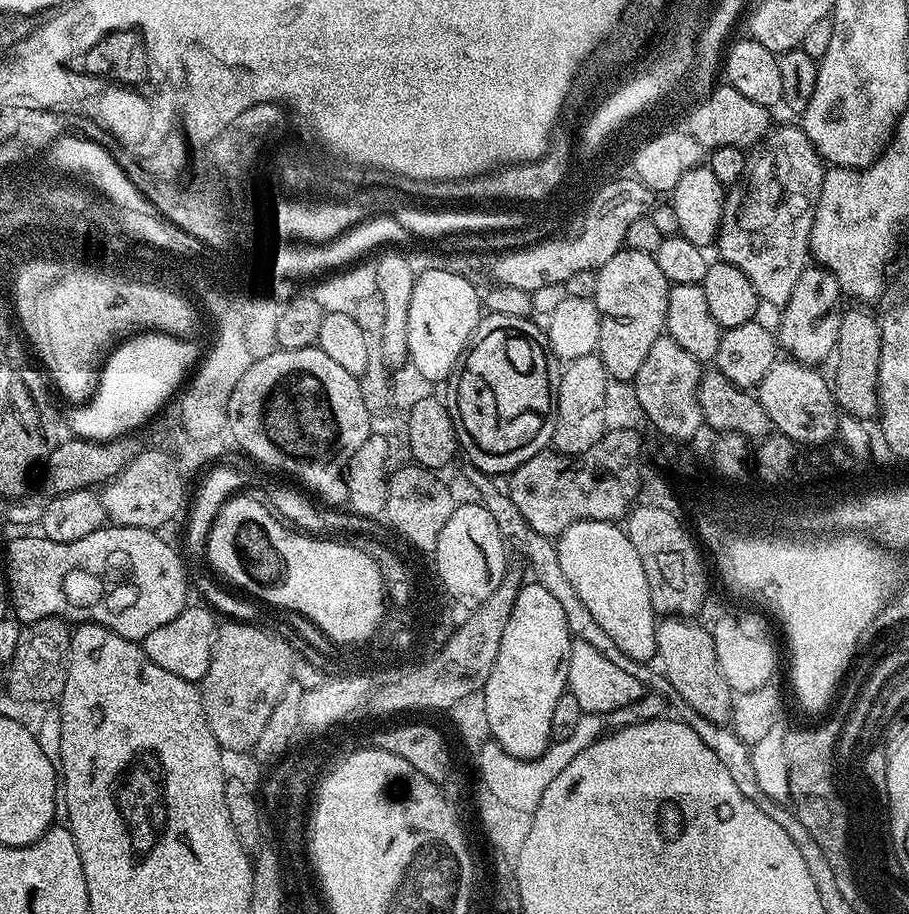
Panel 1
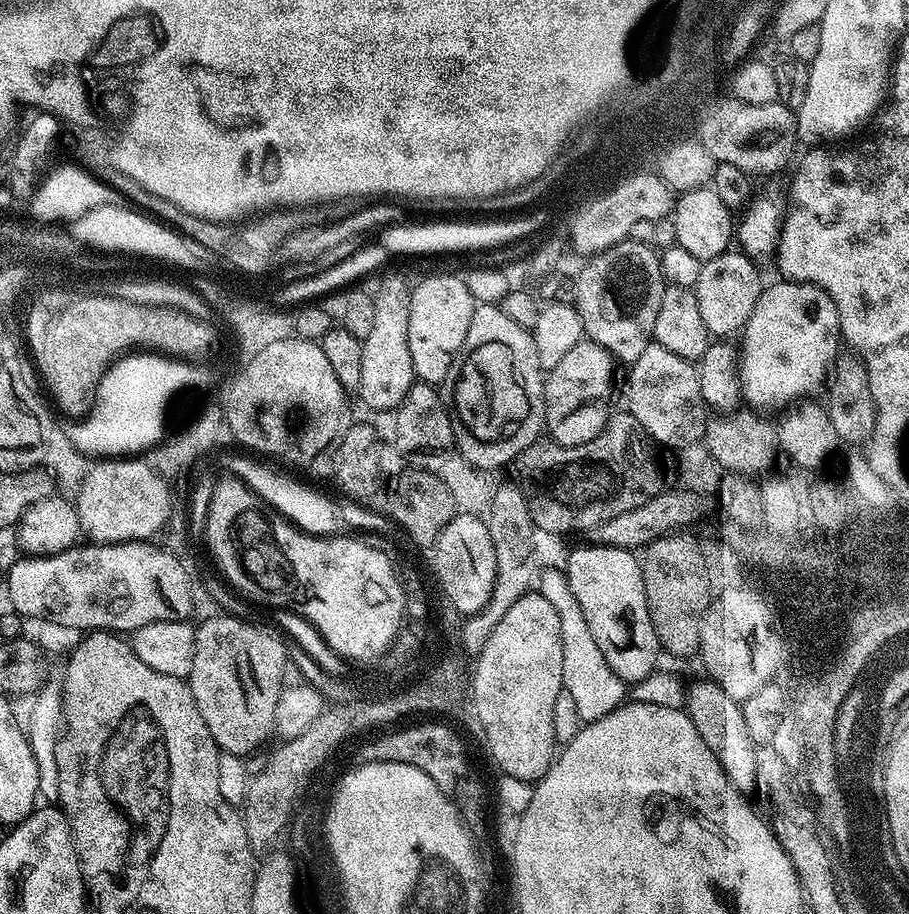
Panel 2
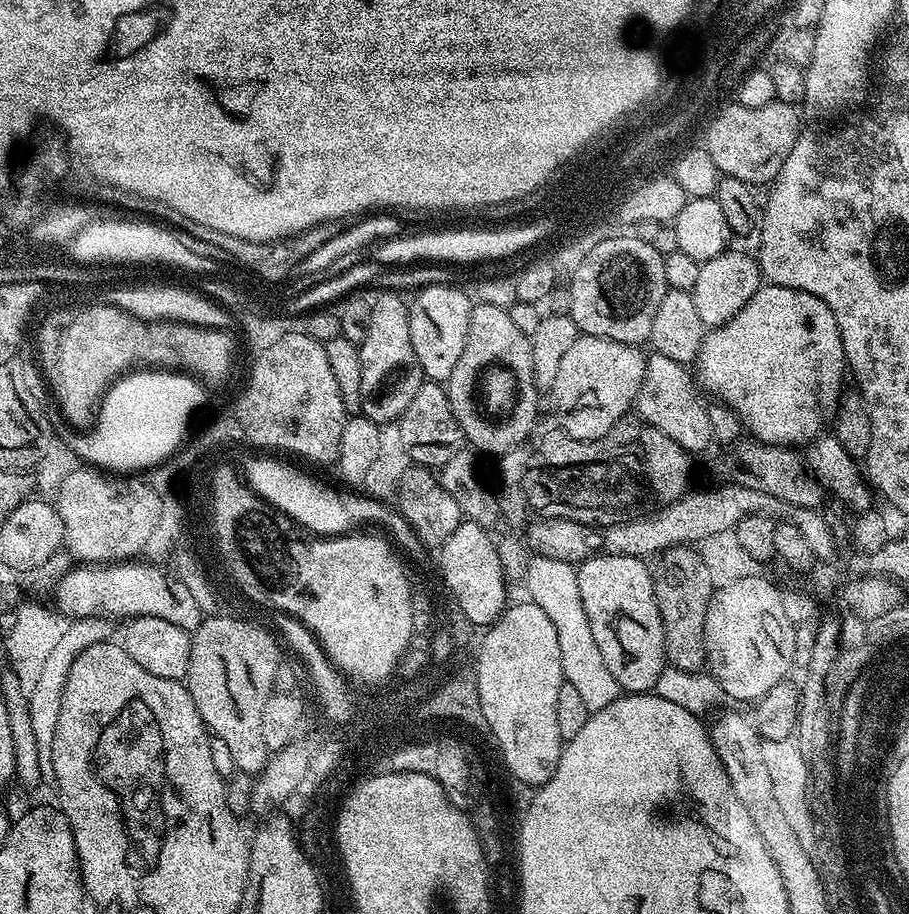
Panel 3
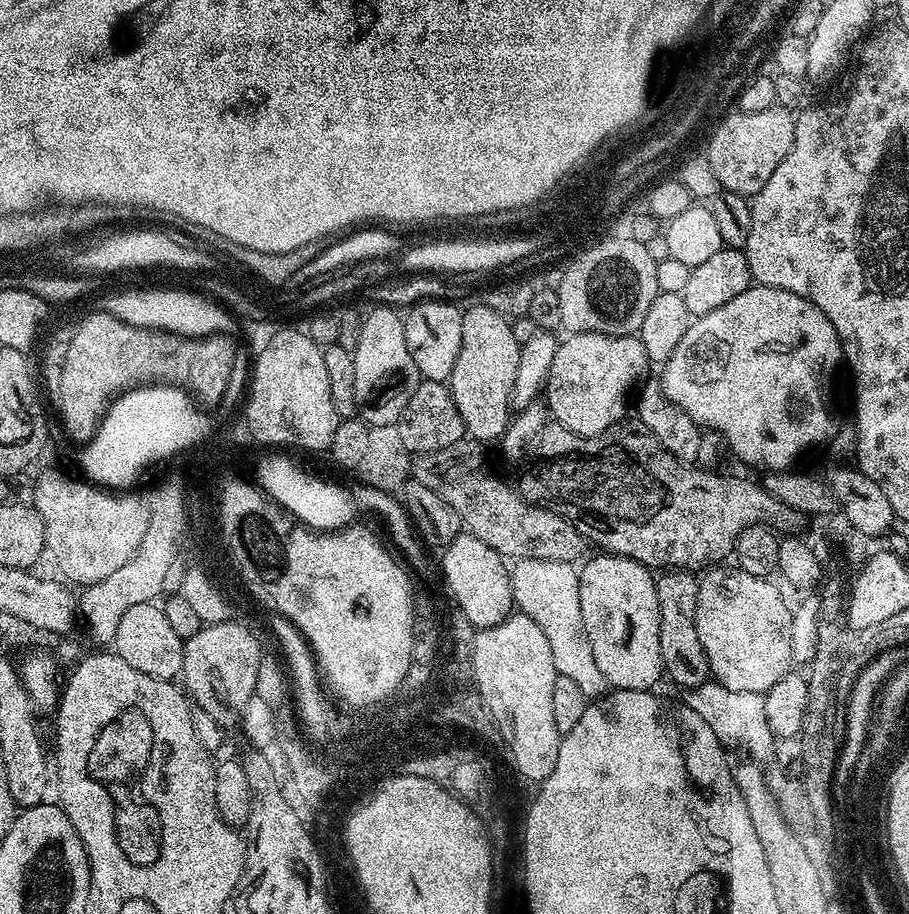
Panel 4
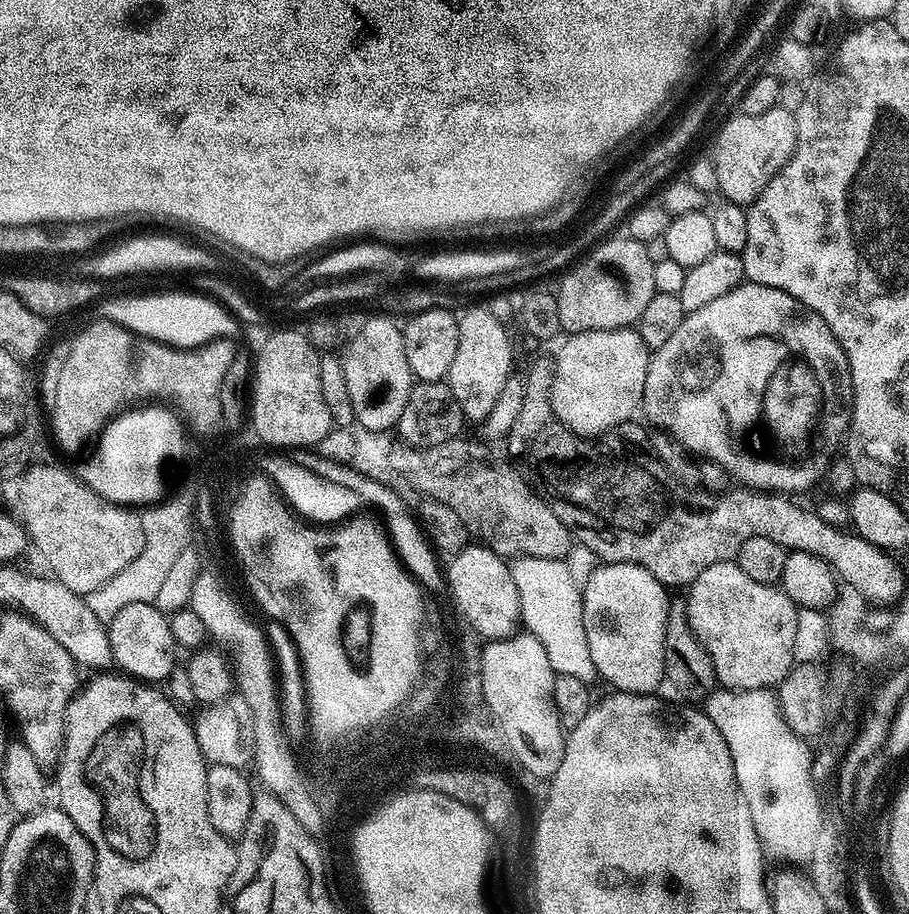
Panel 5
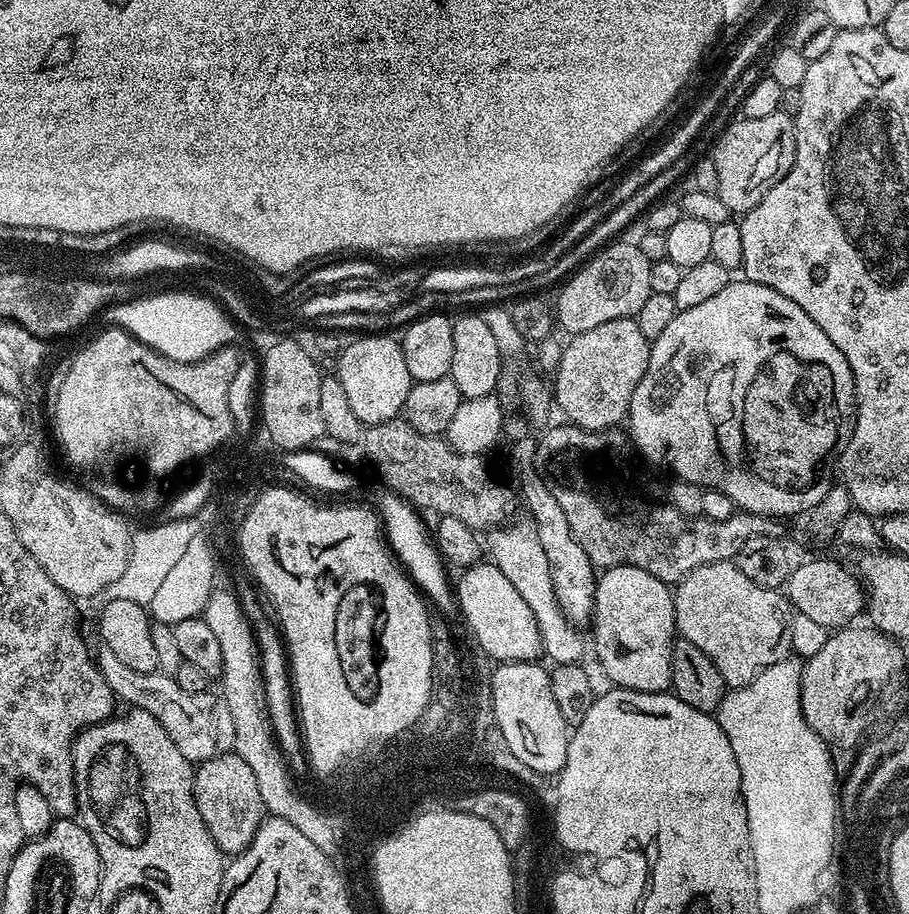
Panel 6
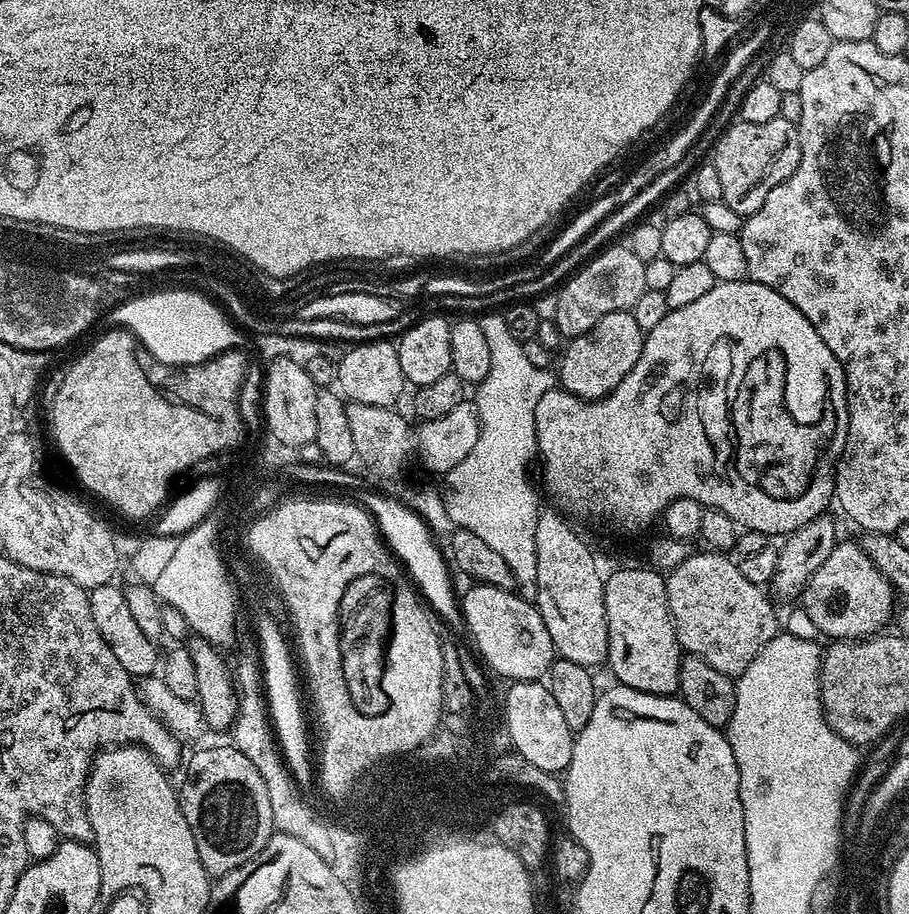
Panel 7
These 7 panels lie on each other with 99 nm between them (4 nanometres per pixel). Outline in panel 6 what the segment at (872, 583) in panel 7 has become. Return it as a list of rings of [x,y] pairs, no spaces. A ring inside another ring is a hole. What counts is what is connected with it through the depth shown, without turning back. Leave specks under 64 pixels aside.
[[[808,560],[805,564],[797,563],[792,569],[786,585],[786,595],[791,607],[797,613],[806,615],[811,621],[818,622],[827,630],[839,630],[851,625],[856,615],[863,613],[866,608],[866,593],[862,587],[862,581],[851,567],[843,568],[836,560]]]

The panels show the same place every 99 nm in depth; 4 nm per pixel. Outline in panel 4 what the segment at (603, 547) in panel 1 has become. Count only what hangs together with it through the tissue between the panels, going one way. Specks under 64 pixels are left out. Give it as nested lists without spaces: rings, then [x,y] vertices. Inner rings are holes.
[[[596,554],[585,568],[579,569],[582,622],[594,650],[594,662],[602,670],[605,685],[616,690],[655,689],[662,680],[660,653],[660,603],[653,573],[643,564],[625,556]]]

